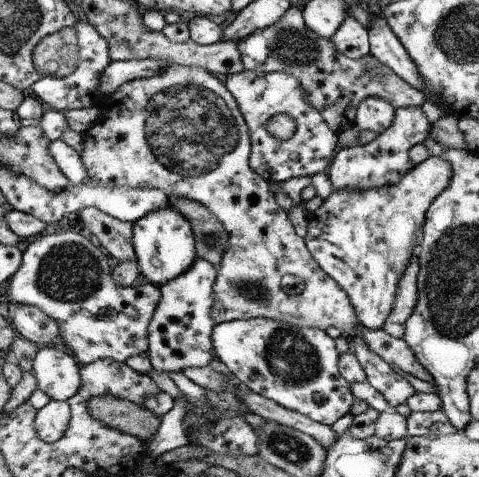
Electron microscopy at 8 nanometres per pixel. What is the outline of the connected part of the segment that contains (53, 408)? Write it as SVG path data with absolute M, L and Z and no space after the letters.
M51 399L48 404L37 410L34 426L41 440L51 443L64 436L68 422L70 422L68 402Z

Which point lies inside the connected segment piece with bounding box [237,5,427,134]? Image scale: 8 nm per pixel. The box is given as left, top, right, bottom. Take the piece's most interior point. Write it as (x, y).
(334, 84)

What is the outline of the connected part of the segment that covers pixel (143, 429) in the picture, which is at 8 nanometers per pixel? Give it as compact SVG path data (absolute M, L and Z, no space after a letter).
M110 395L91 398L87 402L87 409L96 420L134 435L143 442L148 442L161 425L161 417L149 408Z

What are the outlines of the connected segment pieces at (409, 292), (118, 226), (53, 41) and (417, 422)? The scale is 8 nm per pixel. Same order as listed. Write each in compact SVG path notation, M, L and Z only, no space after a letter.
M414 260L407 264L400 277L397 295L395 296L392 310L389 312L388 325L383 328L394 338L402 339L405 331L405 322L414 312L419 297L417 287L418 273L419 263Z
M96 208L82 209L77 216L108 250L112 262L137 262L130 221L121 221Z
M75 26L64 27L58 32L45 36L35 46L33 65L40 74L46 74L44 66L56 62L58 70L54 77L65 77L72 74L78 64L78 39Z
M416 411L411 412L407 417L407 433L405 438L423 437L424 435L449 435L457 430L449 422L444 411L434 411L433 413Z

